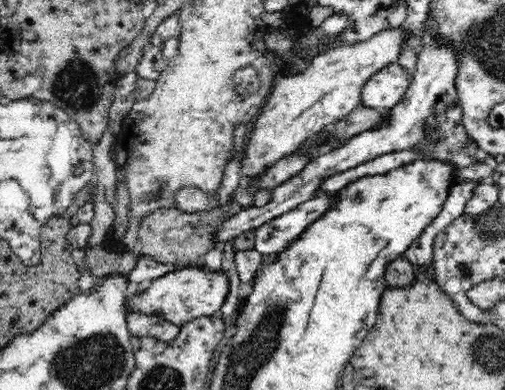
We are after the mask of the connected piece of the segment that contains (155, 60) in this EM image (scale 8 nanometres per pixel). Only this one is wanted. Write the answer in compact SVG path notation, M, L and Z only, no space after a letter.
M172 37L162 45L148 45L143 51L142 59L138 62L135 72L139 77L156 81L169 59L177 54L179 48L179 37Z

